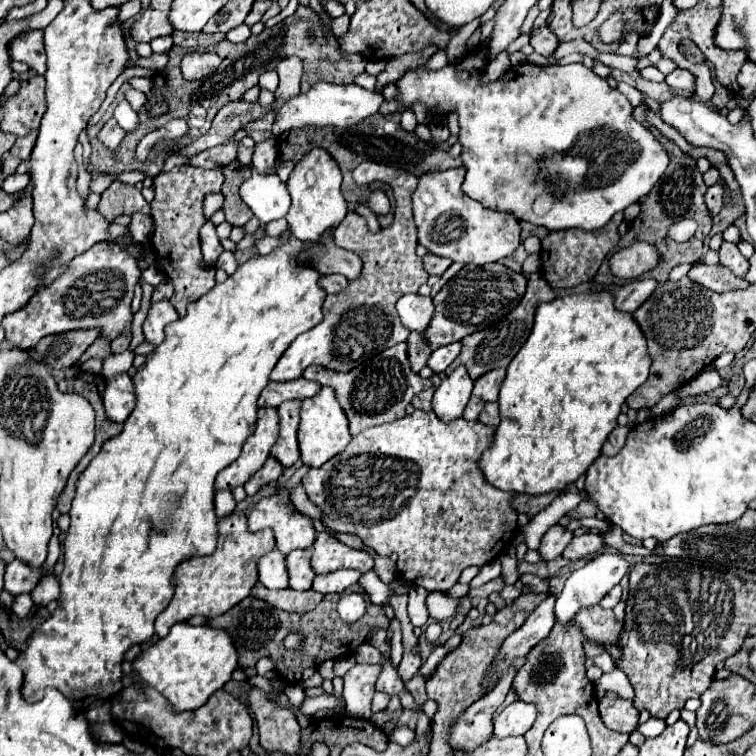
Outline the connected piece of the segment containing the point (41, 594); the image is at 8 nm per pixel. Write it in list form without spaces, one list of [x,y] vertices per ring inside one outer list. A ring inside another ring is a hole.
[[[52,574],[44,576],[31,593],[36,606],[46,606],[50,601],[56,601],[60,595],[60,583]]]

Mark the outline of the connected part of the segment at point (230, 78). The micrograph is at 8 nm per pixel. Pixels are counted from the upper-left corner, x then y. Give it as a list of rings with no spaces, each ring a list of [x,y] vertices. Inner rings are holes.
[[[298,5],[296,13],[286,17],[280,25],[274,25],[272,29],[264,29],[262,35],[256,35],[256,37],[250,37],[248,41],[242,41],[242,43],[230,43],[228,39],[224,39],[224,53],[220,55],[222,57],[222,63],[220,67],[216,69],[216,73],[200,79],[200,81],[186,81],[180,73],[180,59],[184,55],[184,49],[182,47],[172,47],[170,49],[170,63],[168,63],[168,69],[166,71],[160,71],[156,73],[152,79],[154,79],[154,95],[150,97],[148,95],[148,107],[154,107],[156,103],[166,103],[168,105],[168,113],[160,115],[160,117],[150,117],[150,113],[142,111],[140,113],[140,127],[136,131],[130,131],[126,137],[124,137],[124,145],[122,145],[122,171],[142,171],[144,167],[136,161],[134,153],[136,153],[136,145],[142,137],[146,137],[150,133],[150,129],[156,129],[156,125],[160,125],[160,121],[170,121],[170,119],[176,119],[176,117],[182,117],[186,121],[190,121],[190,133],[188,133],[188,141],[194,141],[198,137],[202,137],[204,133],[208,133],[210,125],[212,125],[212,119],[214,115],[220,111],[220,107],[224,107],[226,103],[230,101],[238,101],[244,91],[248,91],[250,87],[258,85],[258,77],[266,71],[272,71],[276,69],[276,65],[286,59],[286,57],[300,57],[302,63],[304,63],[304,75],[302,75],[302,91],[308,91],[314,83],[320,83],[320,81],[328,81],[328,83],[354,83],[354,79],[364,73],[364,67],[366,67],[366,59],[360,57],[360,53],[350,53],[346,55],[332,29],[330,29],[330,23],[332,23],[332,17],[328,17],[328,13],[322,9],[322,13],[314,11],[312,7],[308,5]],[[320,19],[326,23],[326,37],[322,35],[322,27],[320,27]],[[308,29],[316,29],[320,35],[316,35],[316,39],[308,37],[306,31]]]

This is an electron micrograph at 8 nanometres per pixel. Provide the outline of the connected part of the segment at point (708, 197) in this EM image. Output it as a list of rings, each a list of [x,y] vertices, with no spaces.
[[[712,185],[708,187],[706,195],[704,195],[704,201],[706,201],[706,207],[710,211],[710,215],[718,215],[718,211],[722,209],[722,185]]]

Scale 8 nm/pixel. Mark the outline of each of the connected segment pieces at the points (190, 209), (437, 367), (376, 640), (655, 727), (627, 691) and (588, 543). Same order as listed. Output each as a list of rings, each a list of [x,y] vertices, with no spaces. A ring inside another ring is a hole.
[[[178,165],[170,171],[162,171],[154,177],[154,191],[156,197],[150,203],[150,217],[154,221],[154,233],[150,237],[150,243],[156,251],[158,265],[168,271],[170,267],[170,281],[174,283],[174,295],[170,297],[170,303],[178,311],[180,317],[186,315],[186,305],[194,301],[196,297],[202,297],[216,285],[216,267],[212,263],[204,261],[202,249],[200,249],[200,227],[206,223],[202,201],[206,193],[220,191],[224,183],[224,175],[220,167],[214,169],[202,169],[194,165]]]
[[[460,341],[436,349],[436,351],[432,353],[432,357],[428,359],[428,367],[430,367],[434,373],[442,373],[442,371],[460,355],[460,349],[462,349],[462,343],[460,343]]]
[[[374,629],[370,635],[368,635],[368,641],[372,645],[376,645],[384,655],[390,655],[390,647],[386,645],[386,631],[384,629]]]
[[[650,717],[644,725],[638,725],[638,731],[646,737],[646,739],[652,739],[652,737],[658,737],[658,733],[666,727],[666,721],[664,719],[658,719],[658,717]]]
[[[614,669],[612,673],[604,673],[598,683],[596,683],[596,697],[600,699],[604,695],[604,691],[614,691],[618,693],[622,699],[630,699],[634,697],[632,693],[632,685],[630,681],[626,679],[626,675],[620,671],[620,669]]]
[[[584,533],[584,535],[578,535],[572,539],[572,543],[564,549],[562,557],[572,559],[572,561],[584,559],[584,557],[596,553],[598,549],[602,549],[602,545],[604,545],[604,537],[600,533]]]

